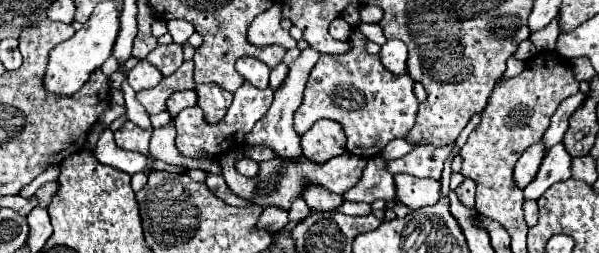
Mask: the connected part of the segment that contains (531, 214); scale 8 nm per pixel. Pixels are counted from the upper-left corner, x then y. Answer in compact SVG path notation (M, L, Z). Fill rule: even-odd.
M527 200L527 202L523 204L523 208L525 208L525 222L527 222L529 228L533 228L533 226L537 224L537 214L539 214L537 202L535 202L535 200Z

